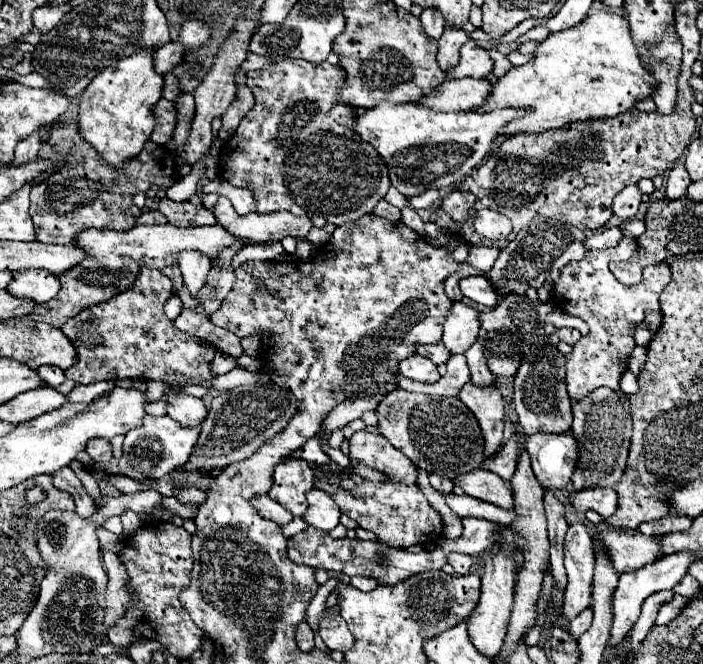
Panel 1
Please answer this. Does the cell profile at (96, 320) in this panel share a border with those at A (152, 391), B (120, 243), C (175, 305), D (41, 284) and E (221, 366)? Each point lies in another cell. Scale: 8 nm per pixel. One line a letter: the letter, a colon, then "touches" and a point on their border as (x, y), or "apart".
A: touches (159, 380)
B: touches (114, 295)
C: touches (164, 311)
D: apart
E: touches (211, 366)

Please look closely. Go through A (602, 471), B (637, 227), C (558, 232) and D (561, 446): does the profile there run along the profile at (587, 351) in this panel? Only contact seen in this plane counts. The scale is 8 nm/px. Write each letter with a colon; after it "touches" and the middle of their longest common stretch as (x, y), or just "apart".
A: touches (595, 389)
B: touches (630, 237)
C: touches (575, 260)
D: apart

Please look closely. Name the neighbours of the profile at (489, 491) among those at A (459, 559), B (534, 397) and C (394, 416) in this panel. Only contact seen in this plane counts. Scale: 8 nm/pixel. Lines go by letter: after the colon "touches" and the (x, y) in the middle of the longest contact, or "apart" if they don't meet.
A: apart
B: apart
C: touches (467, 472)

